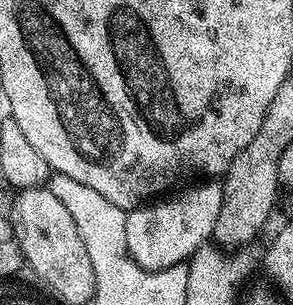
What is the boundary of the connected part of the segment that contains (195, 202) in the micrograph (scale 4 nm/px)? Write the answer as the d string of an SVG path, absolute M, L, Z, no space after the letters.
M216 181L201 183L204 183L201 187L192 187L181 195L169 194L159 201L133 207L128 212L126 245L134 261L138 261L138 265L151 271L170 269L174 265L190 260L200 247L212 239L214 221L218 221L218 213L222 209L224 189Z

